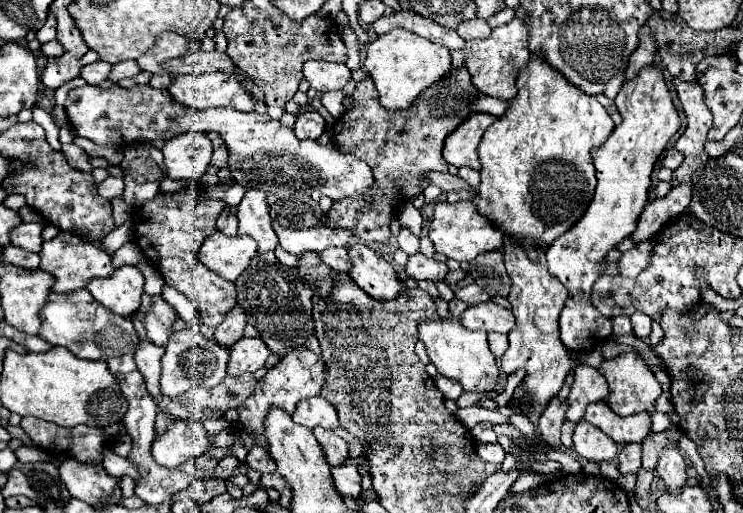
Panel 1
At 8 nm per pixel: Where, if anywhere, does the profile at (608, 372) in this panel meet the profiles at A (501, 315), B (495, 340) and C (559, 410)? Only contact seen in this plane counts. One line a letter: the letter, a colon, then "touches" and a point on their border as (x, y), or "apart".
A: apart
B: apart
C: apart

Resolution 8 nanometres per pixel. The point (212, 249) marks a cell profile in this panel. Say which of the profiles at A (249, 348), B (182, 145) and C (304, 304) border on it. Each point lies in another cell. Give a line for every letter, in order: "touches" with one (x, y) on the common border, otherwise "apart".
A: apart
B: apart
C: touches (247, 266)

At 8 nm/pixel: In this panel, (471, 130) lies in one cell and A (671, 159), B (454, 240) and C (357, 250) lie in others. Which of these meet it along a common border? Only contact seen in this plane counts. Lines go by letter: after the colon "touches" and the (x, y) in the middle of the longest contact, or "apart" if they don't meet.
A: apart
B: apart
C: apart

